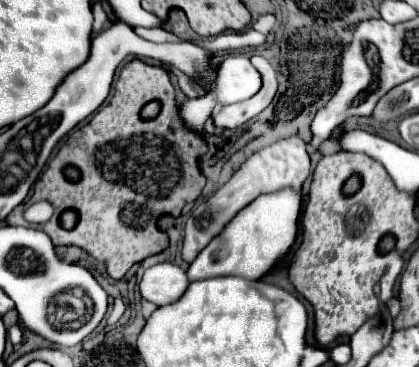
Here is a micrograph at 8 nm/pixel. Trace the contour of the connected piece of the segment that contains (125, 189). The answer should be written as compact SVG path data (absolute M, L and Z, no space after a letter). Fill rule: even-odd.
M131 60L129 64L125 64L119 74L119 80L115 82L115 94L111 102L103 110L99 110L85 126L71 132L67 142L51 160L49 168L39 176L39 180L33 186L33 202L51 202L59 216L65 210L75 210L79 216L77 226L73 230L63 230L59 224L59 216L53 214L49 222L39 224L37 228L43 232L57 230L57 234L49 234L55 246L79 246L93 258L107 262L107 274L113 280L121 280L133 264L145 260L147 256L163 252L169 246L169 238L165 232L159 230L157 220L165 214L177 218L183 206L195 202L205 186L205 176L199 170L199 158L207 152L207 142L201 134L189 130L183 124L177 108L179 104L175 100L175 88L165 68L151 66L141 60ZM151 100L159 100L161 112L153 120L143 120L139 112ZM121 118L125 118L125 138L121 138ZM65 166L79 168L81 178L77 182L69 182L63 176Z

